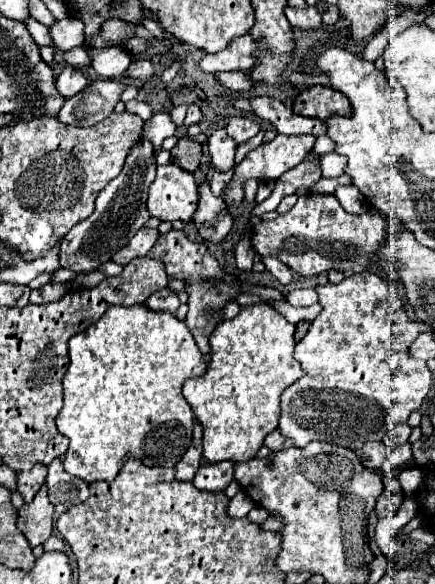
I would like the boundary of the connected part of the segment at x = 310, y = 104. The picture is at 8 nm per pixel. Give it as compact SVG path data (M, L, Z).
M313 85L303 89L293 101L293 111L297 115L327 119L329 115L347 115L351 111L349 99L327 85Z

